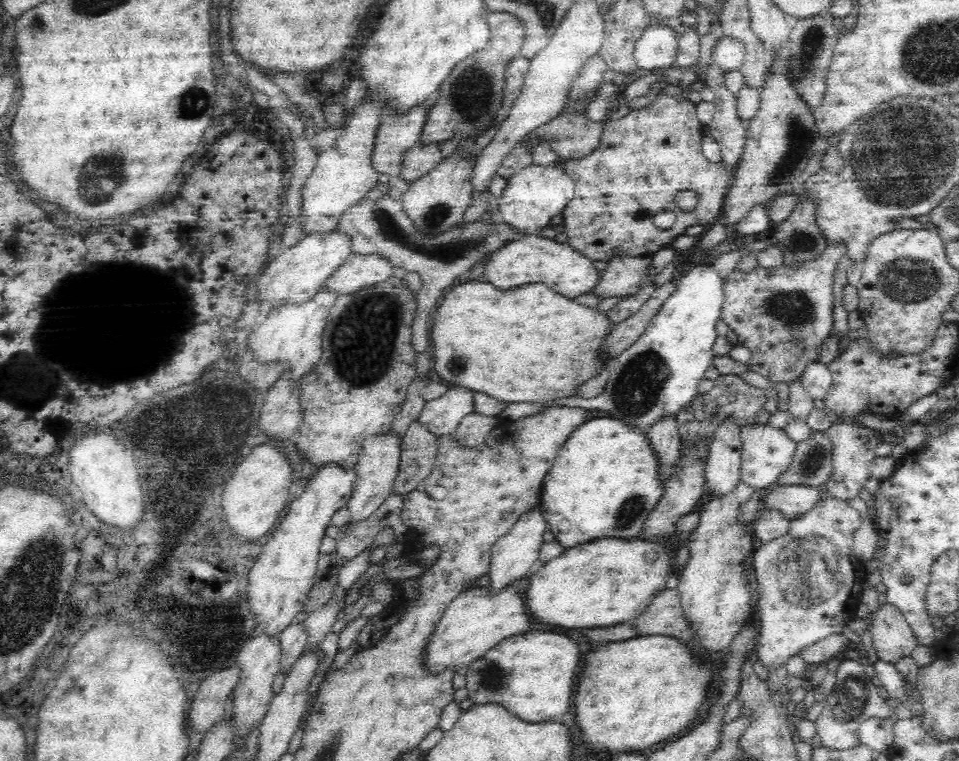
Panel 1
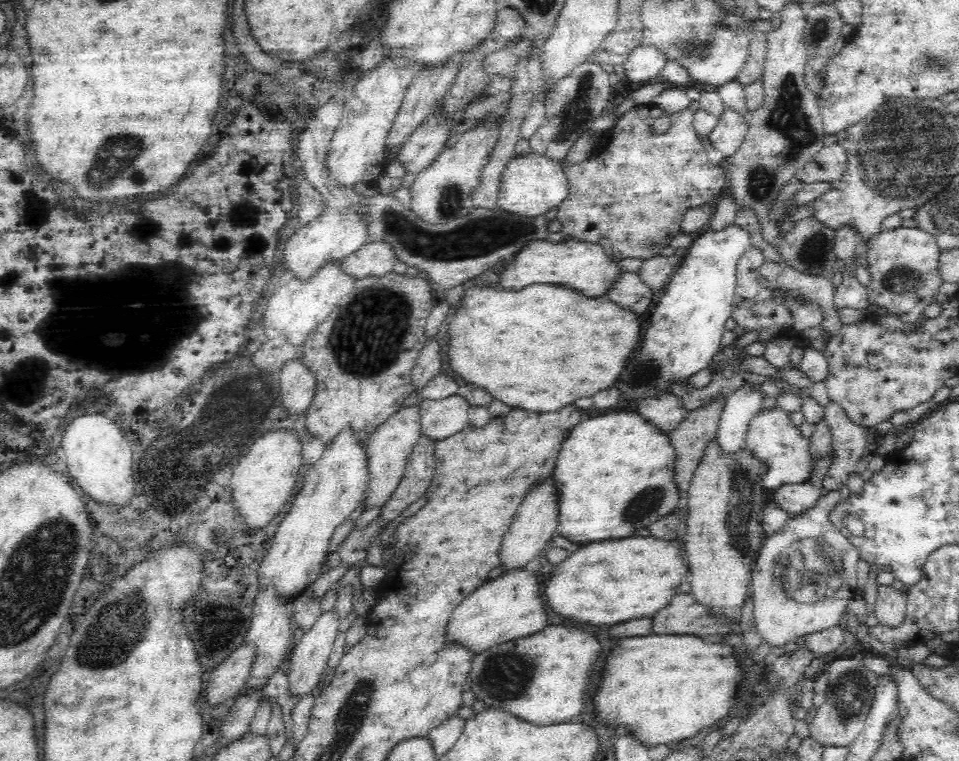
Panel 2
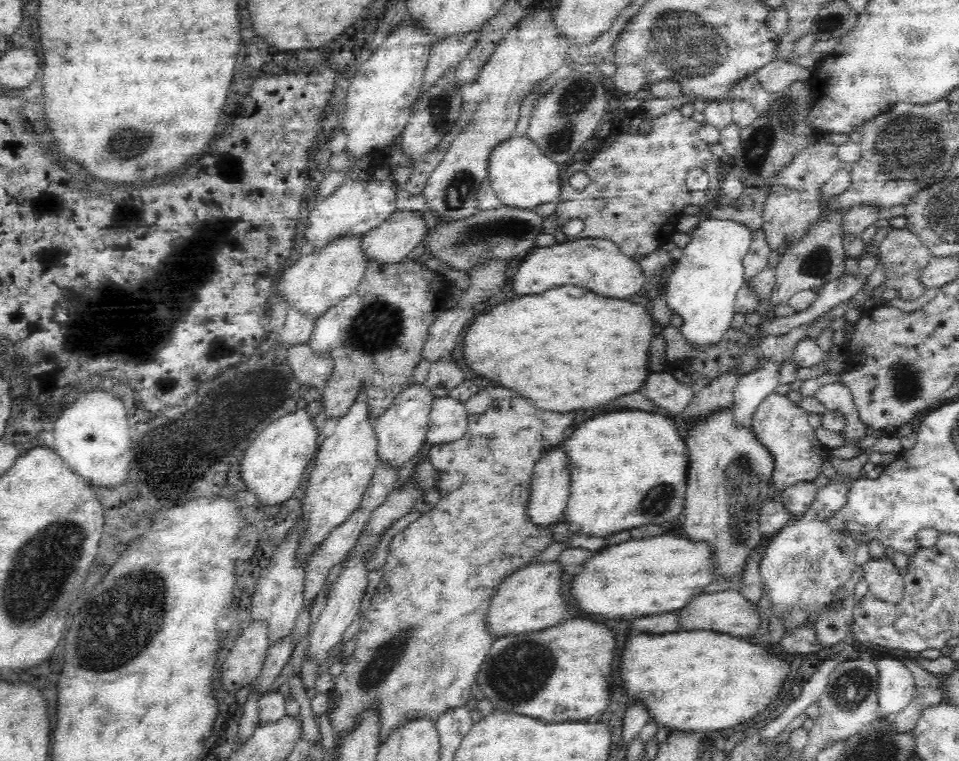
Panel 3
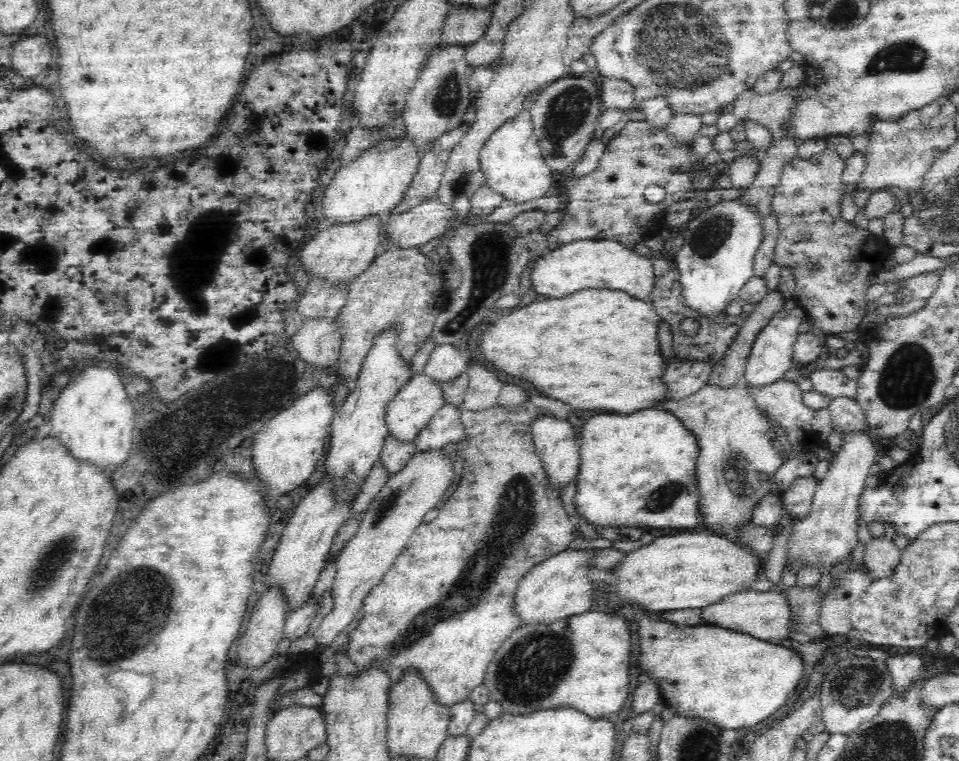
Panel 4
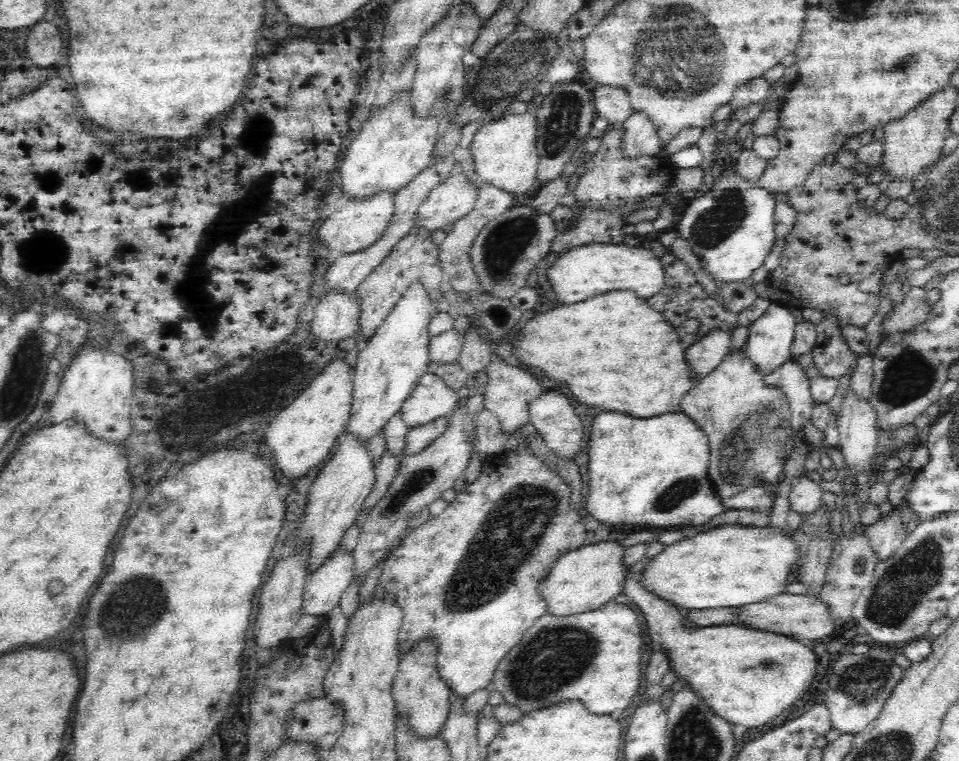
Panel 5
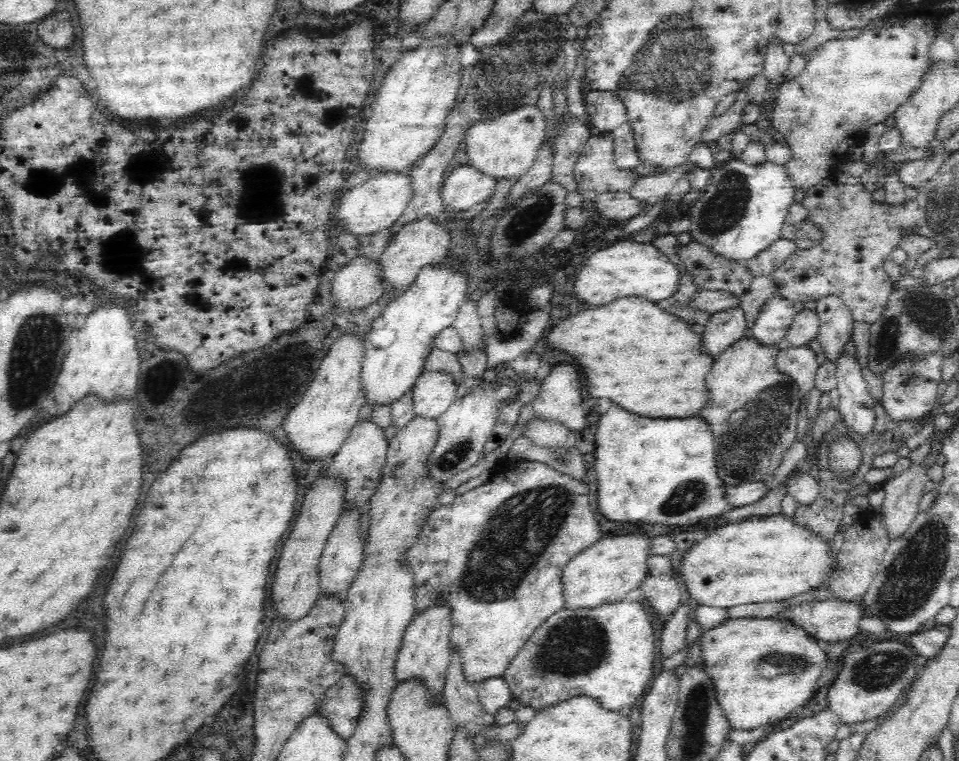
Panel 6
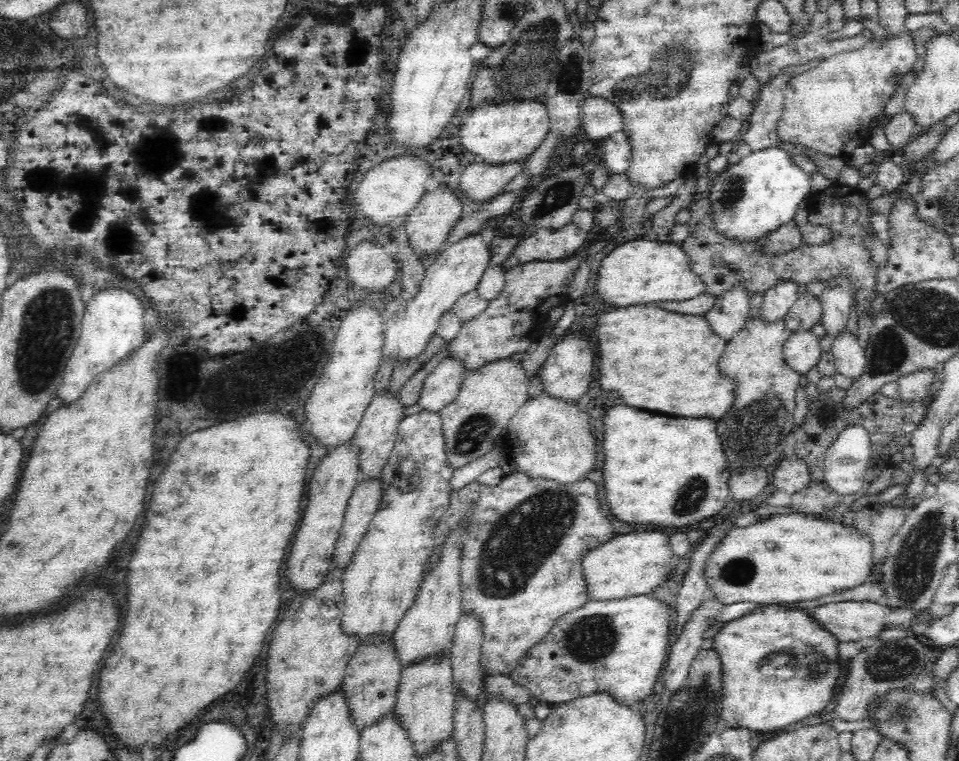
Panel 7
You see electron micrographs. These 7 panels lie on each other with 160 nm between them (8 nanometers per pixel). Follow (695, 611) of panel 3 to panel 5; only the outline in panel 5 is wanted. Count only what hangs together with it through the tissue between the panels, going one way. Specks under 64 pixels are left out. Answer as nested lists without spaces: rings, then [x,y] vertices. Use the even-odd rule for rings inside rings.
[[[778,594],[768,600],[746,603],[735,612],[734,625],[751,628],[759,632],[771,632],[778,636],[785,636],[796,641],[818,640],[828,637],[838,628],[830,620],[827,607],[819,599],[812,599],[800,594]]]

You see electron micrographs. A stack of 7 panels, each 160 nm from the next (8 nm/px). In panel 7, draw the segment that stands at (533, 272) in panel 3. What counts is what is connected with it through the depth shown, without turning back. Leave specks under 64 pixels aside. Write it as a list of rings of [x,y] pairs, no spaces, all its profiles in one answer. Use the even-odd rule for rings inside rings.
[[[643,238],[624,242],[600,262],[596,274],[596,298],[610,306],[682,302],[703,292],[703,285],[698,277],[687,267],[688,259],[680,245]]]

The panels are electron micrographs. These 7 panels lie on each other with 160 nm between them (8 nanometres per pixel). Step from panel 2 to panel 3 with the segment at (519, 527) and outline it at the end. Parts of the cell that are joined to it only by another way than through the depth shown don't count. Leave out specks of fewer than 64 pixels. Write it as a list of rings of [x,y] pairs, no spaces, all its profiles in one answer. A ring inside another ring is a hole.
[[[554,447],[534,468],[526,516],[536,530],[552,530],[560,523],[568,502],[566,464],[564,450]]]

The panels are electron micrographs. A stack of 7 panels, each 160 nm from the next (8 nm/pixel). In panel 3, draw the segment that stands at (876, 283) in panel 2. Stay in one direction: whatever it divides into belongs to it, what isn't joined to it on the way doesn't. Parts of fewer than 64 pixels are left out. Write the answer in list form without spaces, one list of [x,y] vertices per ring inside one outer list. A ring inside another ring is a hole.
[[[892,227],[886,236],[880,240],[878,250],[880,250],[878,252],[878,262],[884,270],[884,288],[886,288],[888,295],[896,300],[904,300],[904,302],[918,300],[925,290],[924,283],[920,279],[922,278],[922,272],[933,258],[928,245],[906,227],[901,229]]]

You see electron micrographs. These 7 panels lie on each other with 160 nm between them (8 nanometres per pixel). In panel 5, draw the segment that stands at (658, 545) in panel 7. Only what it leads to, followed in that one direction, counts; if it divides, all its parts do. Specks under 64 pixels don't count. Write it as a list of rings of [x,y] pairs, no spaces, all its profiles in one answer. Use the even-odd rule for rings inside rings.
[[[615,540],[600,541],[579,546],[557,558],[537,584],[538,595],[545,604],[545,614],[550,616],[572,616],[596,610],[608,600],[621,600],[626,566],[621,564],[623,547]]]

